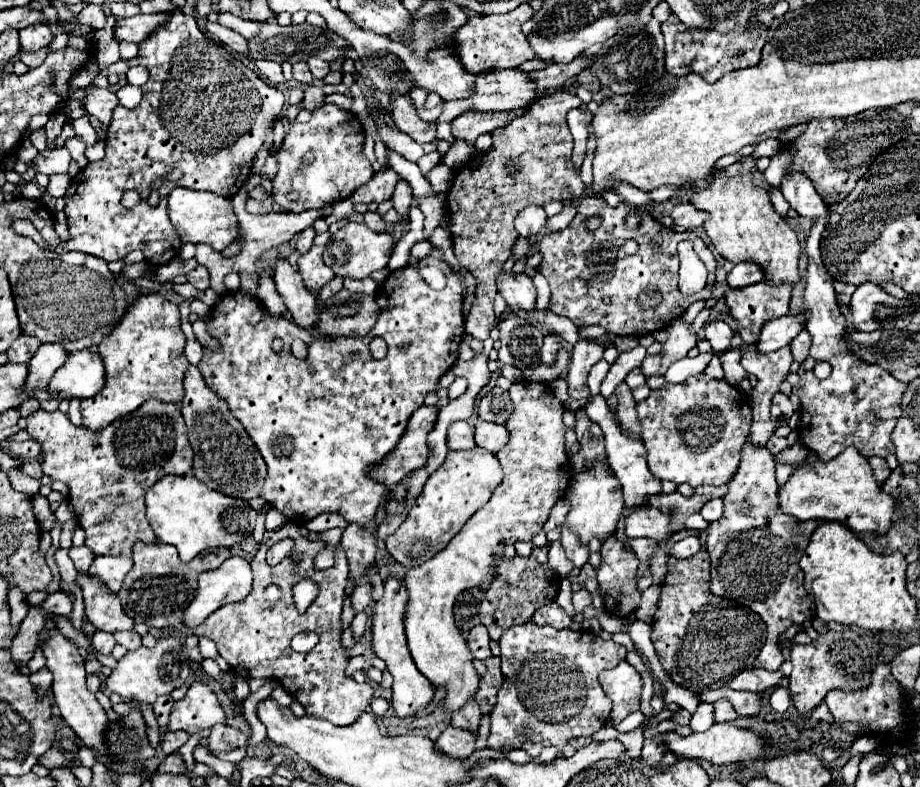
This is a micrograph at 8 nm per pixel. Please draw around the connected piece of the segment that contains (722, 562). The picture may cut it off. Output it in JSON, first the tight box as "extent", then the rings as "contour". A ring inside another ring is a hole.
{"extent":[706,441,820,671],"contour":[[[748,441],[742,445],[740,465],[728,487],[730,489],[724,497],[724,515],[708,525],[706,549],[712,561],[710,591],[750,607],[764,619],[768,639],[760,649],[754,667],[776,671],[784,663],[778,649],[778,637],[792,623],[804,623],[806,619],[816,617],[816,605],[804,589],[804,577],[798,561],[820,521],[802,523],[780,509],[778,485],[774,479],[774,457],[762,445]]]}

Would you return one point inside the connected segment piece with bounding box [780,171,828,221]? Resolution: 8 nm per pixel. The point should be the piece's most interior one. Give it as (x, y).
(797, 189)

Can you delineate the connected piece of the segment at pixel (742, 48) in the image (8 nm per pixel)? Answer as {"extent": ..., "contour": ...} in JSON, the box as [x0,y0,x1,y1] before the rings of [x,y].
{"extent":[662,9,768,83],"contour":[[[756,9],[750,13],[750,19],[748,19],[746,25],[736,23],[736,27],[732,31],[720,33],[714,27],[708,27],[708,29],[686,27],[672,13],[662,23],[662,35],[666,39],[666,71],[676,75],[676,77],[682,77],[682,75],[688,75],[688,73],[696,73],[704,81],[714,83],[720,77],[724,77],[726,73],[758,65],[760,63],[760,55],[762,55],[762,47],[764,47],[764,41],[766,41],[768,27],[764,27],[764,25],[752,27],[754,21],[756,21]]]}

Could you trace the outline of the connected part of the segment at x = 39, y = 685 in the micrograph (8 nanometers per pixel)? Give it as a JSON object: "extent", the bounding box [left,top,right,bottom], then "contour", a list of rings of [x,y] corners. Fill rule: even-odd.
{"extent":[30,667,52,691],"contour":[[[42,667],[40,671],[36,671],[36,673],[30,675],[30,681],[34,683],[36,689],[50,691],[50,687],[52,687],[52,673],[48,671],[48,667]]]}

